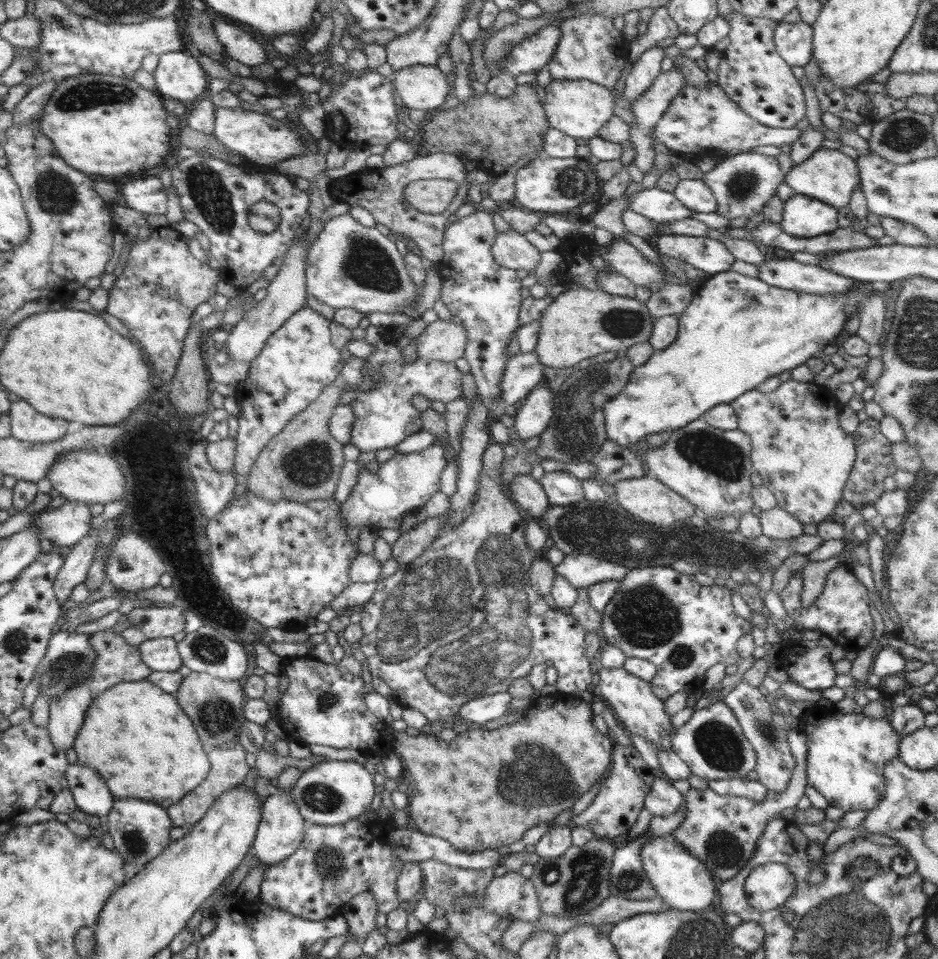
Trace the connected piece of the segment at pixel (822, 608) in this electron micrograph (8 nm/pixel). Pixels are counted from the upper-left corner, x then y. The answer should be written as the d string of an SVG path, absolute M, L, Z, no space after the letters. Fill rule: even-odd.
M844 564L834 567L830 570L823 592L818 596L815 604L809 608L802 608L800 596L802 593L801 574L794 573L788 580L788 586L779 597L787 615L795 623L796 628L803 630L820 630L824 636L829 637L836 644L840 644L848 650L858 651L866 648L874 636L874 620L870 615L869 608L872 602L868 588L856 579L852 570L853 564Z

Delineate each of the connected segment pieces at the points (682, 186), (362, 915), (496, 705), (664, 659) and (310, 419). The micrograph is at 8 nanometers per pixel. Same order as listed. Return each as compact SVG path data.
M680 179L676 188L672 191L676 200L680 200L684 206L692 212L714 212L716 199L710 187L702 180Z
M368 891L350 898L339 911L348 923L348 932L359 940L365 940L376 927L378 903L374 901L374 894Z
M508 691L475 698L460 707L459 715L468 722L485 725L506 714L511 699Z
M671 566L631 568L602 612L601 639L620 648L626 658L644 658L654 664L656 676L652 678L650 686L656 697L664 701L674 693L685 691L686 686L702 684L706 670L714 664L727 667L742 660L736 650L736 641L754 628L734 612L731 596L732 592L718 584L713 589L699 588L694 575L676 571Z
M342 374L318 395L301 413L290 419L286 427L264 447L256 458L250 473L245 476L247 492L270 503L291 501L307 503L314 500L329 500L334 497L341 475L344 445L330 436L330 417L339 406L340 397L347 385Z

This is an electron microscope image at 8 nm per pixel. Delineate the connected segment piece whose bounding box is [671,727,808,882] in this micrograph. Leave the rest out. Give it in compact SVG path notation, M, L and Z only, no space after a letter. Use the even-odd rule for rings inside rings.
M802 728L788 730L787 742L796 763L785 792L778 794L778 792L768 791L761 802L746 797L720 796L709 788L700 790L690 787L683 795L686 801L686 816L682 824L674 830L671 838L687 849L694 858L698 858L712 876L718 876L723 882L734 878L736 873L746 866L770 818L779 816L784 808L796 806L800 798L804 796L807 785L808 742Z

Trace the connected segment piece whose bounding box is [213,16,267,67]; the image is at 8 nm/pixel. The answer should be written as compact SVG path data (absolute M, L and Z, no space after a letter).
M213 16L213 30L217 42L222 44L228 58L250 67L266 63L267 55L263 46L237 24L234 25L220 16Z

